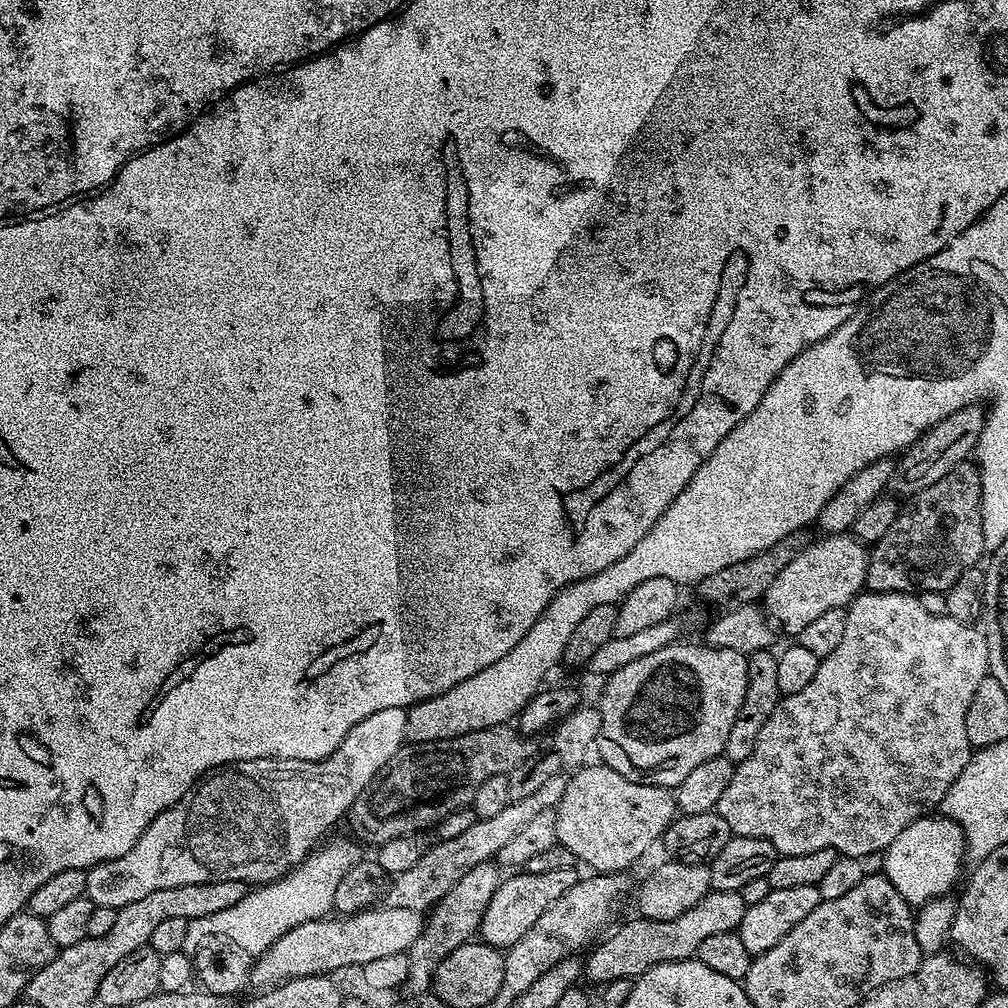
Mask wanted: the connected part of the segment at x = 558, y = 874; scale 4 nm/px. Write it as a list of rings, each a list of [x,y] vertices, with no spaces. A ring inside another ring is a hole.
[[[576,868],[546,870],[546,874],[520,870],[505,875],[482,914],[479,939],[493,948],[507,950],[514,942],[518,942],[518,938],[522,938],[522,934],[526,934],[526,930],[530,930],[530,926],[534,926],[534,922],[538,922],[538,918],[542,918],[542,914],[546,914],[551,904],[558,902],[558,898],[562,898],[562,894],[576,884],[577,879]]]

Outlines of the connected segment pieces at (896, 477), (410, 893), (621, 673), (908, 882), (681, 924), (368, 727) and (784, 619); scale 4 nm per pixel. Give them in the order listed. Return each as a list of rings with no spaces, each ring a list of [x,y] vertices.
[[[970,402],[962,410],[942,418],[942,422],[938,422],[933,428],[927,428],[896,460],[896,469],[888,488],[897,497],[911,498],[914,494],[926,490],[926,486],[934,486],[938,478],[950,474],[954,466],[965,463],[975,453],[985,419],[985,409],[979,403]]]
[[[560,774],[546,778],[546,782],[542,782],[542,786],[534,790],[534,794],[526,794],[526,798],[521,800],[511,800],[498,814],[476,819],[474,826],[458,834],[458,838],[450,838],[450,842],[438,842],[438,846],[426,850],[426,854],[422,854],[422,858],[418,858],[414,866],[391,877],[386,893],[387,907],[427,913],[468,871],[474,870],[474,866],[499,857],[502,846],[506,846],[506,842],[510,842],[510,838],[518,834],[518,830],[525,828],[530,818],[542,814],[542,810],[555,809],[564,793],[565,783],[565,777]]]
[[[677,642],[662,646],[662,650],[654,650],[652,654],[642,654],[642,658],[634,658],[634,662],[626,662],[618,670],[614,670],[607,677],[604,684],[604,693],[600,696],[598,707],[600,710],[600,729],[596,738],[595,755],[604,763],[607,768],[618,770],[626,778],[630,778],[639,784],[653,784],[659,788],[675,790],[678,782],[686,778],[701,762],[706,762],[715,756],[724,755],[726,737],[734,726],[734,718],[738,718],[738,710],[742,710],[742,698],[746,698],[746,682],[748,681],[748,656],[738,650],[726,650],[715,647],[707,642],[701,644],[684,644]]]
[[[943,814],[919,816],[882,853],[884,868],[882,874],[902,894],[907,904],[921,906],[932,899],[947,897],[957,887],[960,867],[966,864],[964,831],[956,821]]]
[[[713,890],[708,892],[706,898],[702,898],[696,906],[690,906],[686,914],[678,914],[678,918],[628,920],[617,932],[609,931],[587,953],[589,956],[588,960],[586,956],[586,963],[582,968],[583,975],[589,976],[597,986],[603,986],[615,980],[632,980],[659,964],[675,960],[691,960],[705,938],[711,938],[714,934],[737,931],[742,922],[742,914],[746,914],[747,909],[748,905],[742,900],[740,891]]]
[[[407,708],[374,710],[372,714],[366,718],[362,718],[342,738],[338,748],[327,756],[325,760],[254,758],[253,760],[243,760],[242,762],[223,764],[217,768],[212,768],[204,773],[199,780],[196,780],[190,786],[190,790],[186,790],[186,794],[182,794],[182,798],[178,802],[174,802],[174,806],[170,806],[162,814],[158,814],[154,818],[154,822],[150,822],[150,826],[146,826],[142,838],[138,838],[138,842],[134,842],[134,846],[130,846],[130,850],[126,850],[126,854],[122,854],[122,858],[107,860],[101,864],[94,865],[93,868],[87,869],[88,877],[86,878],[84,895],[97,908],[115,908],[118,910],[122,906],[130,906],[130,902],[138,902],[138,898],[146,898],[146,894],[150,894],[154,890],[166,890],[170,886],[190,886],[191,884],[201,884],[202,882],[214,882],[215,880],[241,880],[242,883],[249,886],[259,886],[279,880],[281,876],[285,876],[286,873],[291,872],[297,864],[301,864],[308,857],[309,852],[313,851],[329,835],[327,832],[339,820],[341,823],[347,817],[348,812],[352,808],[354,798],[358,798],[358,794],[362,794],[362,790],[366,790],[366,786],[372,781],[374,774],[378,774],[378,770],[382,770],[382,766],[386,766],[386,762],[390,762],[390,758],[394,758],[394,754],[398,754],[398,750],[406,743],[407,717]]]
[[[848,532],[825,535],[824,540],[805,543],[798,555],[774,578],[774,586],[762,597],[762,607],[777,625],[781,624],[792,638],[826,610],[847,609],[866,584],[869,549]]]

